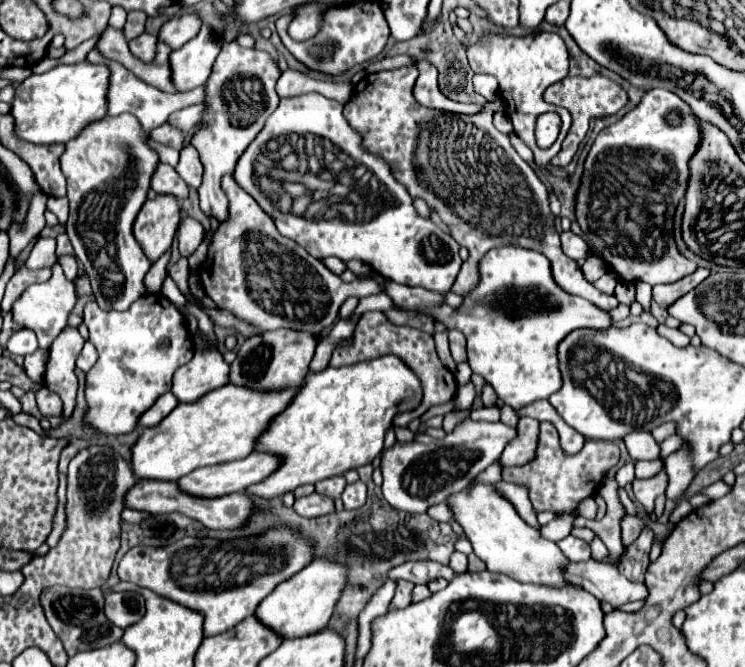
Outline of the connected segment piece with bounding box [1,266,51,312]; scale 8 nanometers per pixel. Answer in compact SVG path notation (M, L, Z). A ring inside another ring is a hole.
M23 266L21 270L17 270L13 274L13 278L7 282L5 288L5 296L3 296L3 302L1 302L1 308L5 312L11 312L13 308L13 302L21 296L21 292L31 286L31 284L42 283L45 280L51 278L51 268L41 268L41 270L29 270Z

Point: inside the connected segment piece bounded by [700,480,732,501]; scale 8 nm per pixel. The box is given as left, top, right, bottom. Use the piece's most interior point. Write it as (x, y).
(718, 489)

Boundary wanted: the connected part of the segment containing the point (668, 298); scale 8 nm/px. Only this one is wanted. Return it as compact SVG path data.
M697 268L693 274L673 282L673 284L659 284L659 286L653 286L653 298L663 306L667 308L667 304L673 304L675 300L679 300L679 296L691 292L691 288L699 286L711 272L707 268Z

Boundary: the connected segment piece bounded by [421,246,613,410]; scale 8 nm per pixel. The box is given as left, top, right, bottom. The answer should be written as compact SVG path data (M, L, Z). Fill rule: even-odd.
M503 246L491 248L479 260L479 284L463 296L461 308L451 308L447 304L431 306L421 310L421 314L433 318L447 326L447 330L459 330L467 338L469 348L469 366L475 374L481 374L497 392L499 400L511 408L523 408L535 400L549 398L557 392L559 378L559 362L557 362L557 344L569 332L577 328L595 328L603 330L613 324L607 310L597 308L585 298L573 296L557 286L551 272L551 262L547 256L535 250L527 250L521 246Z

